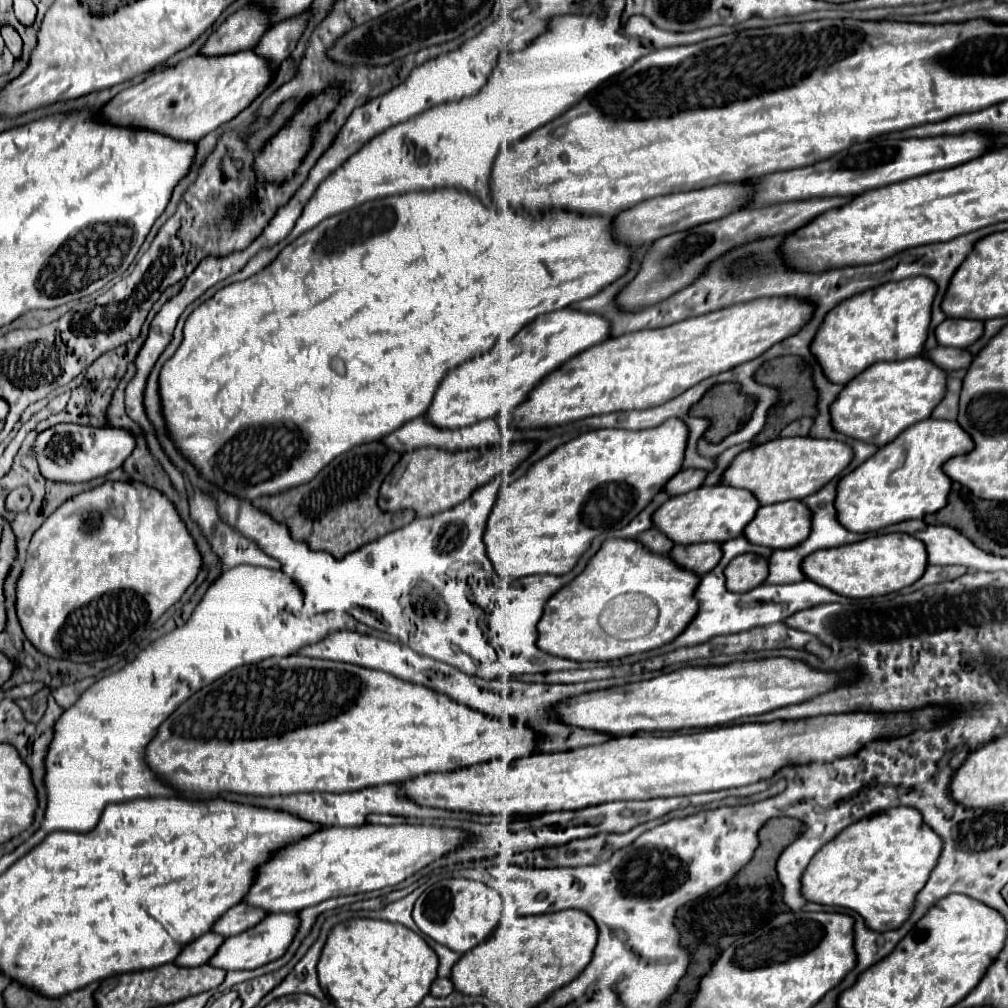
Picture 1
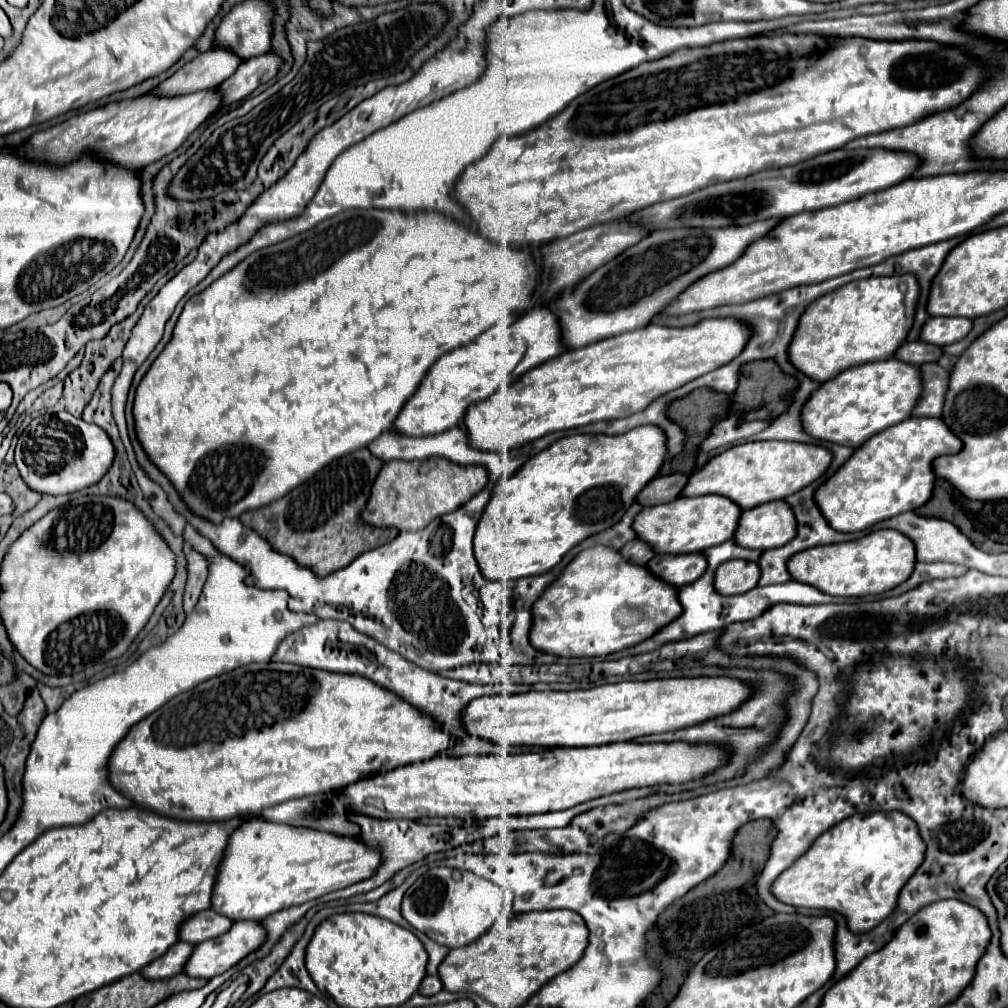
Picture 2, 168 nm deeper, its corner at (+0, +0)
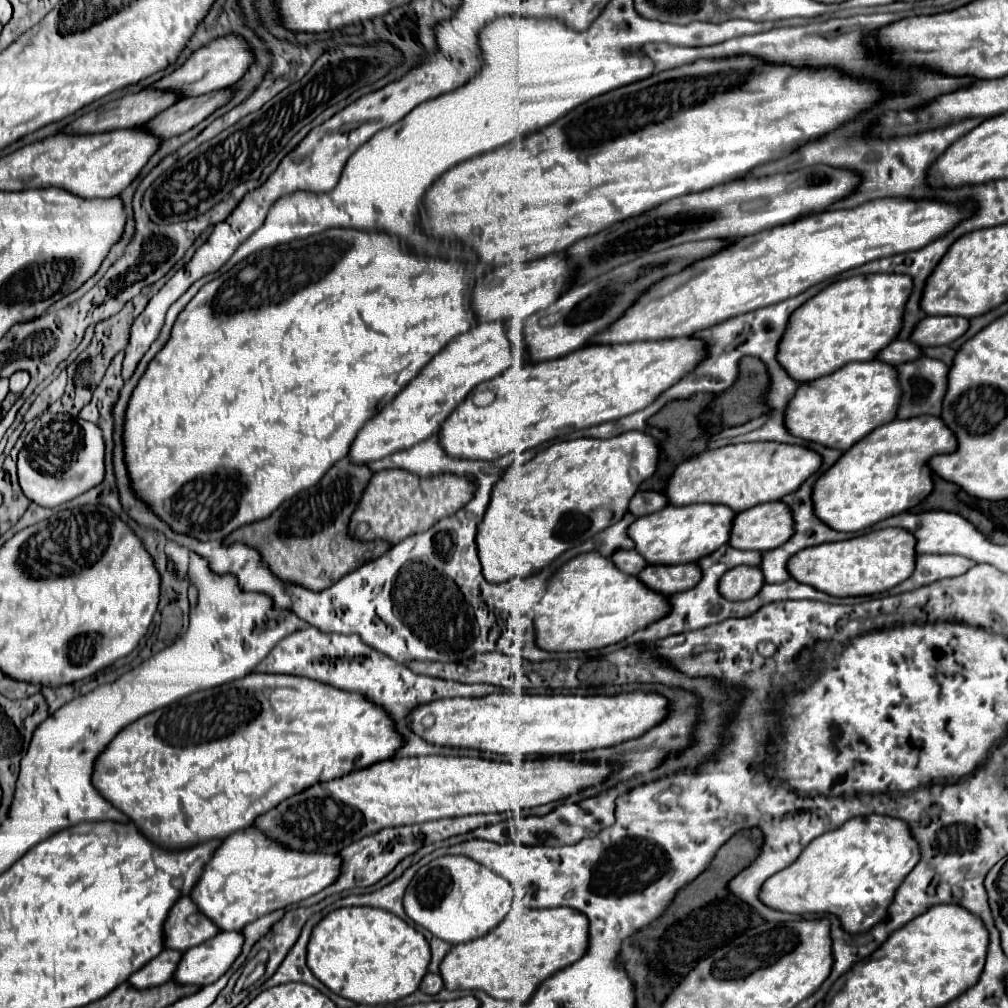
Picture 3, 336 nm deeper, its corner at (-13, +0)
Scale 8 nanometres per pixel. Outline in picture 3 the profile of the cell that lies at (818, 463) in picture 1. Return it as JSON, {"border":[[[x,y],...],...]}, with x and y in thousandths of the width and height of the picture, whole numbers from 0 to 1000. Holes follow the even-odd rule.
{"border":[[[725,440],[719,444],[697,448],[689,456],[682,456],[676,462],[672,462],[670,470],[664,476],[662,492],[664,498],[670,502],[688,498],[715,498],[723,504],[729,504],[729,508],[735,508],[757,498],[775,496],[777,492],[789,488],[803,472],[807,472],[814,464],[814,458],[814,450],[791,440]]]}

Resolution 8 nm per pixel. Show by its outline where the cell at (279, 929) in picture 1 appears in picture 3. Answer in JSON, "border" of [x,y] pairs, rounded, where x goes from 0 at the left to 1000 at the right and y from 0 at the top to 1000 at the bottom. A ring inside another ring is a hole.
{"border":[[[217,925],[217,929],[186,942],[172,970],[178,976],[197,978],[215,974],[239,946],[241,935],[241,925]]]}

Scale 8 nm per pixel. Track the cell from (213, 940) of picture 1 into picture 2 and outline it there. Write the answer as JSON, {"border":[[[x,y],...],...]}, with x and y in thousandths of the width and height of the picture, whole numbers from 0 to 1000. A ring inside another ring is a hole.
{"border":[[[177,935],[173,937],[173,940],[169,940],[165,946],[161,946],[157,952],[151,954],[149,960],[141,960],[141,968],[145,968],[147,972],[157,972],[157,970],[165,970],[165,968],[173,968],[177,964],[181,964],[181,958],[185,956],[185,952],[190,946],[188,937],[185,935]]]}

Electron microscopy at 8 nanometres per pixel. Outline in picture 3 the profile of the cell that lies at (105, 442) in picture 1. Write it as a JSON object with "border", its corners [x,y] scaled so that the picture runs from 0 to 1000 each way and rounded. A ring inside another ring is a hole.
{"border":[[[45,409],[27,431],[25,442],[19,448],[17,464],[23,490],[29,492],[29,496],[37,498],[39,502],[55,504],[102,478],[104,474],[102,429],[96,421],[80,417],[78,413]]]}

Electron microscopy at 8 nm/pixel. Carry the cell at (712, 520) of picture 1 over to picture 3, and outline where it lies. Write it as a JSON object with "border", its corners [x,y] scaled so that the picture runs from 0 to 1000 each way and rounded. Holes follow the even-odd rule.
{"border":[[[684,500],[662,502],[644,512],[632,514],[624,522],[624,532],[630,536],[634,550],[644,560],[680,560],[709,548],[723,538],[729,508],[717,500]]]}

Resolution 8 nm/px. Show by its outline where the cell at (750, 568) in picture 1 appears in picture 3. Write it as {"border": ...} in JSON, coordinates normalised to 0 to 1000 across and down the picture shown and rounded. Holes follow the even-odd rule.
{"border":[[[729,562],[713,575],[713,587],[721,595],[741,595],[757,583],[757,567],[751,562]]]}

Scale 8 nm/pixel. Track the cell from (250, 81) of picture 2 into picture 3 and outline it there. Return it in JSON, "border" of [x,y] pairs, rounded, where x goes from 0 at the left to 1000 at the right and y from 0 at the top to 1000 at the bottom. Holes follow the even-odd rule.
{"border":[[[219,87],[213,91],[199,93],[199,95],[182,97],[180,101],[166,107],[164,111],[160,111],[158,115],[154,115],[152,119],[148,119],[142,125],[146,125],[150,131],[158,133],[160,137],[178,135],[178,133],[189,129],[191,125],[195,125],[197,121],[201,121],[203,117],[207,117],[219,105],[223,105],[231,97],[231,93],[233,93],[231,87]]]}

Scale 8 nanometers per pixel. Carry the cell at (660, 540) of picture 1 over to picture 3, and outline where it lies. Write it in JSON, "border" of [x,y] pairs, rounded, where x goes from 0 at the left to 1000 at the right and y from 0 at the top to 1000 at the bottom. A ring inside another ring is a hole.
{"border":[[[616,546],[616,548],[610,548],[606,552],[608,560],[614,562],[614,565],[618,567],[624,567],[624,569],[630,569],[636,567],[640,562],[642,562],[642,556],[638,552],[634,552],[632,546]]]}

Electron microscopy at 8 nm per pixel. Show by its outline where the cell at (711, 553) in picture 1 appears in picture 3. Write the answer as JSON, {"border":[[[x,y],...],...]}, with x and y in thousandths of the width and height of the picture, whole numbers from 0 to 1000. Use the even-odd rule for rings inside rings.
{"border":[[[689,558],[684,560],[644,560],[636,569],[636,577],[640,577],[646,585],[652,585],[660,591],[680,587],[684,583],[689,583],[693,575],[697,573],[695,563]]]}

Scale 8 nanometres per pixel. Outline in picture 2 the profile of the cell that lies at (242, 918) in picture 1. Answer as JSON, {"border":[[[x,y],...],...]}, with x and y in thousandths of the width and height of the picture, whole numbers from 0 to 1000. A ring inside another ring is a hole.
{"border":[[[204,903],[196,909],[188,909],[185,919],[179,921],[179,933],[187,937],[198,937],[222,927],[228,919],[230,913],[224,913],[224,909],[216,909],[212,903]]]}

